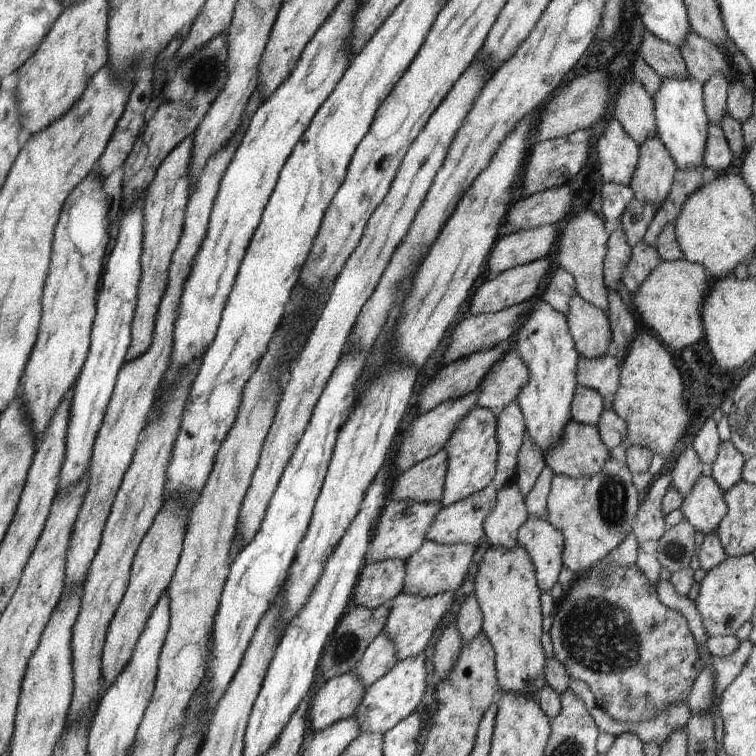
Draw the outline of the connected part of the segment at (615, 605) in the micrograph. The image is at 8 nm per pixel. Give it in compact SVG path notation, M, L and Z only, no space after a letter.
M600 564L597 569L594 569L584 576L576 578L572 588L565 592L564 596L556 603L556 609L552 614L552 628L549 634L554 648L554 657L561 664L564 664L568 675L576 680L582 680L583 683L588 684L590 691L597 703L597 708L604 710L612 720L618 722L635 723L644 722L656 718L660 712L664 712L670 704L678 704L678 702L688 702L690 692L694 686L694 682L698 679L700 672L703 670L703 661L700 659L700 652L698 652L697 641L694 639L690 628L688 627L688 620L677 612L676 610L667 608L658 599L658 594L655 584L648 581L644 576L642 570L634 564L634 566L603 566Z

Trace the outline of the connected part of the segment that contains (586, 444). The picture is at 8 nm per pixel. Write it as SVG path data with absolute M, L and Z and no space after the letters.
M570 421L556 448L544 452L545 464L555 473L570 478L596 476L610 460L611 450L600 438L597 426Z

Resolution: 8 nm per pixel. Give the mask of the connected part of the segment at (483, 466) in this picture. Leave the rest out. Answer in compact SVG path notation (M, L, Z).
M473 407L460 426L454 430L443 450L448 452L448 470L444 482L444 495L440 500L443 507L465 500L493 483L498 460L498 440L496 440L497 412L488 408Z

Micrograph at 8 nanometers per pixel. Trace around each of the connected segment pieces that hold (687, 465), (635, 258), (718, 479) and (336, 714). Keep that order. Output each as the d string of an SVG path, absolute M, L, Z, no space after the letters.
M692 447L686 448L686 450L676 458L671 476L673 486L680 492L682 498L690 496L690 490L693 490L696 482L700 480L702 471L703 463Z
M643 241L631 248L631 252L632 256L622 272L622 283L630 293L636 296L638 288L644 284L650 272L654 272L654 268L658 268L658 264L662 261L655 248L644 244Z
M722 441L718 450L718 458L712 464L711 478L724 492L734 488L734 484L742 481L742 468L746 458L736 450L731 441Z
M354 670L334 676L319 686L320 690L311 697L309 712L314 733L321 732L338 720L355 716L367 689Z

